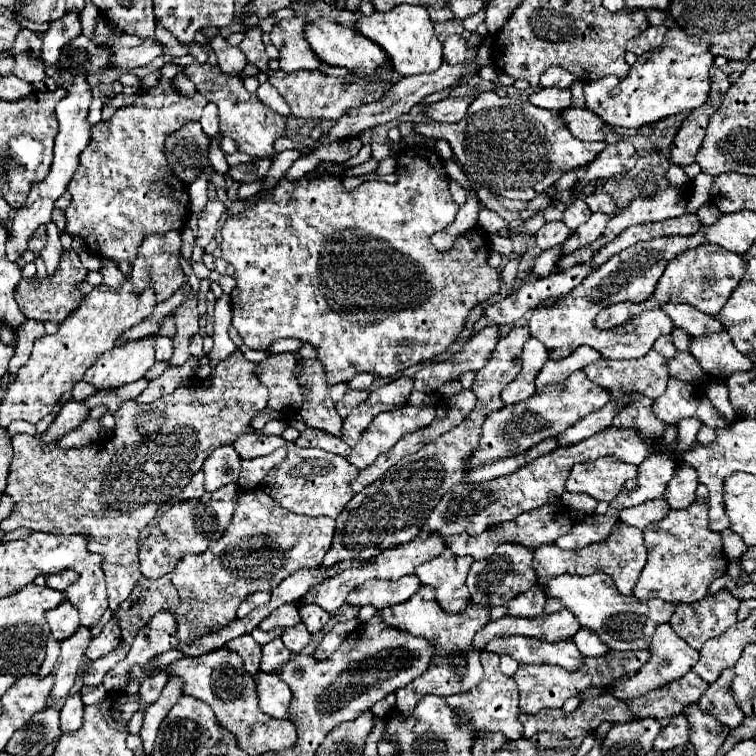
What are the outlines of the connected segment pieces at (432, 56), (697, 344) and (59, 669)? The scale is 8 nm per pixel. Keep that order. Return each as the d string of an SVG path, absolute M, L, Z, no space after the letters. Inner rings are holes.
M401 5L385 15L375 11L371 17L361 17L357 21L357 29L361 31L361 35L371 39L385 51L391 67L401 77L435 73L443 63L443 47L433 33L433 23L429 21L429 13L419 5Z
M727 333L695 337L691 343L691 355L699 361L701 369L711 377L729 379L733 371L753 369L753 363L735 349Z
M79 627L75 635L61 641L61 655L53 669L55 681L53 681L49 701L57 701L57 699L63 699L69 695L69 691L75 683L75 677L81 673L85 649L89 643L91 643L91 635L89 635L87 627Z

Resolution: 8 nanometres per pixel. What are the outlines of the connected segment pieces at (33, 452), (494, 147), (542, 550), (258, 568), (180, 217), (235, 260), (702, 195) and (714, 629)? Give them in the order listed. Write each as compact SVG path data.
M235 351L227 359L219 361L215 373L209 379L193 379L193 383L185 389L175 389L171 395L151 403L139 405L135 401L125 401L119 411L121 413L121 431L111 439L99 439L79 449L61 449L51 443L43 443L41 435L25 435L19 433L13 437L13 459L9 465L5 495L15 501L15 509L11 515L1 521L1 529L5 533L17 527L31 527L43 533L77 533L89 539L87 549L103 557L103 571L107 577L107 595L109 609L117 611L125 599L129 599L133 587L141 579L141 571L137 567L137 547L141 531L151 523L155 513L175 499L185 483L201 469L203 461L223 445L235 443L235 439L243 433L277 435L288 427L283 420L271 420L265 427L256 431L251 427L251 419L257 411L267 407L267 387L259 383L257 375L253 375L257 363L251 363L243 357L241 351Z
M493 91L477 95L469 105L465 119L457 123L413 125L413 135L401 139L401 145L415 145L417 135L419 145L423 145L423 137L447 139L473 181L483 183L501 197L521 201L531 201L535 195L555 185L563 173L587 167L605 147L605 143L585 143L573 137L561 111L539 109L523 99L501 99Z
M617 523L617 527L613 529L613 535L609 535L605 543L597 543L593 547L565 551L565 549L559 549L557 545L541 545L533 551L533 569L537 571L539 583L545 583L549 575L561 575L561 573L591 575L601 571L615 581L615 587L621 595L633 595L635 583L645 563L647 563L647 547L643 543L643 533L637 531L635 527L625 527L623 523Z
M261 489L247 490L235 503L229 531L201 555L185 555L177 563L171 581L179 591L181 605L177 617L177 639L181 645L197 637L219 631L235 619L239 603L255 591L271 591L277 583L299 569L319 567L331 547L335 519L305 517L283 509Z
M165 65L161 71L163 79L155 87L143 89L133 105L119 107L109 121L93 125L93 137L87 149L81 153L79 167L67 187L73 199L65 209L65 231L71 237L77 237L87 243L89 251L115 263L131 263L147 235L163 235L171 229L181 229L189 215L189 187L173 173L165 157L165 141L171 133L179 131L189 121L199 121L207 99L201 93L197 93L195 97L185 97L183 93L175 91L173 77L183 71L179 65Z
M427 147L403 149L397 155L397 171L395 173L399 175L399 181L395 185L373 179L373 181L361 183L351 192L346 191L340 179L333 176L323 178L323 175L315 175L315 177L305 175L305 177L295 179L295 181L281 179L279 185L267 197L257 199L253 205L249 205L245 211L241 211L239 217L237 215L227 217L227 221L221 227L221 251L223 251L223 259L235 267L235 289L231 293L233 325L237 327L239 335L245 339L245 343L251 349L263 351L279 337L293 337L293 339L305 341L305 343L315 347L319 361L325 367L325 383L327 385L347 383L357 373L373 373L375 377L393 377L415 363L425 363L425 361L431 361L437 355L445 353L447 347L459 339L469 311L477 303L485 303L493 295L499 293L499 289L501 289L499 279L501 277L499 277L499 271L489 267L489 263L487 263L489 253L491 253L491 241L483 229L479 229L479 231L477 231L477 227L469 229L467 233L461 235L461 241L457 241L445 253L437 251L429 243L429 237L437 231L445 231L455 221L455 215L459 211L459 205L451 199L441 157Z
M699 173L699 175L695 177L695 181L693 181L693 195L691 195L689 203L687 203L687 213L697 215L699 207L709 201L711 181L713 181L713 177L709 177L709 175L705 175L705 173Z
M721 591L707 601L677 605L671 627L693 649L701 649L705 639L721 635L737 623L737 609L739 601L727 591Z

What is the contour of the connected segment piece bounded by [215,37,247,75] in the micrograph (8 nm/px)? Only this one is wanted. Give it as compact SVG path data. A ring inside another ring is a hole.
M223 37L215 39L215 43L223 45L223 71L231 75L241 75L247 65L245 53L239 47L231 47Z

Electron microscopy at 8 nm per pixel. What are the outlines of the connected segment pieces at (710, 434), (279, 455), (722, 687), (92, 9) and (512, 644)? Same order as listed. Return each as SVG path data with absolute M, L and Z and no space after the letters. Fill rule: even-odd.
M701 425L699 433L697 433L697 443L701 443L701 445L711 445L715 439L717 439L715 429L713 429L713 427L707 427L707 425Z
M279 448L269 455L243 460L243 471L240 471L238 483L246 481L252 485L259 485L263 477L275 466L279 465L286 456L286 449Z
M733 669L723 671L721 679L711 683L709 689L705 691L705 695L699 699L699 707L705 713L709 713L711 717L715 717L717 721L721 721L723 725L735 729L741 725L743 715L735 707L737 703L731 693L731 679L733 679Z
M87 3L83 9L81 9L81 25L83 25L83 35L91 39L93 31L95 31L95 23L97 23L97 17L99 17L99 11L93 3Z
M525 637L493 639L487 651L497 655L511 655L519 665L559 665L567 671L577 671L583 663L583 655L577 651L575 643L541 643Z

